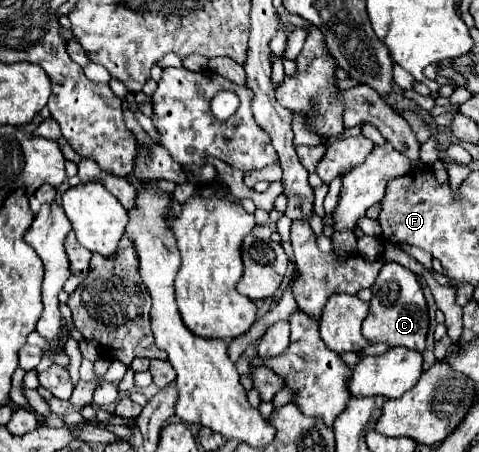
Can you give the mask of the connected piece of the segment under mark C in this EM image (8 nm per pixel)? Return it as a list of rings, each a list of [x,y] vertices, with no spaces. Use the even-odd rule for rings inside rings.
[[[386,262],[372,284],[370,310],[362,324],[362,332],[370,342],[388,342],[390,346],[404,346],[422,352],[428,332],[428,308],[424,292],[416,280],[416,274],[398,262]]]

